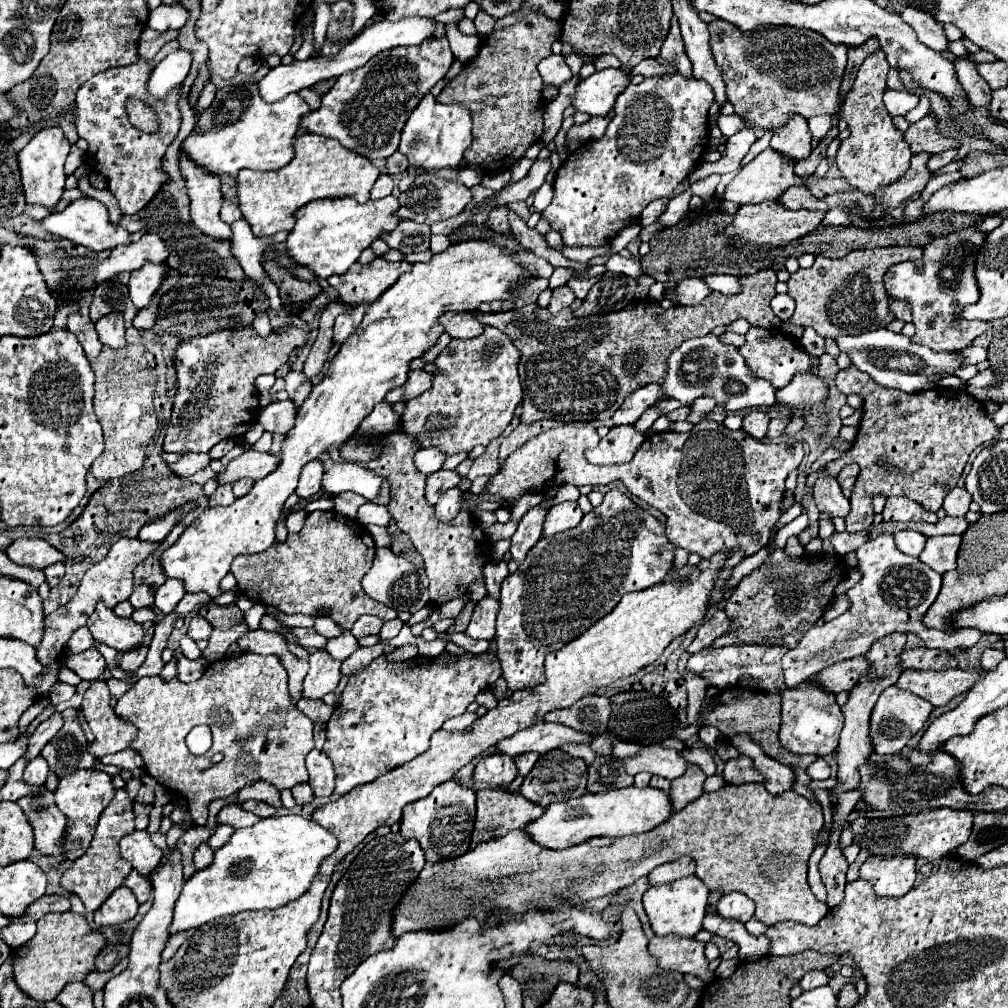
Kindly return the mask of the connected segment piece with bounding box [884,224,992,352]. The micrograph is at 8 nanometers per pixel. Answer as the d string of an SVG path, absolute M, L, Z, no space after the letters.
M980 224L960 228L958 232L938 236L932 244L924 246L922 258L914 262L900 262L886 272L884 286L888 296L892 300L904 300L912 308L912 322L916 326L916 334L912 336L914 344L928 346L934 352L958 352L992 328L990 322L968 322L958 316L958 310L980 298L976 256L986 236L988 232L982 232Z

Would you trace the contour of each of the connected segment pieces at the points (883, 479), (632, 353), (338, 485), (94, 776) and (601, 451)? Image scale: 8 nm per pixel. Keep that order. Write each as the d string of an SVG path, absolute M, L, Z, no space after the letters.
M854 366L838 372L836 386L840 392L858 394L864 400L862 422L850 452L826 464L832 476L838 476L838 472L852 462L860 466L850 498L852 512L846 516L848 532L862 532L872 526L874 496L906 496L926 510L938 512L944 496L960 480L972 450L984 442L994 442L1000 434L1000 426L984 414L982 402L962 390L932 388L906 394L874 384L870 376Z
M766 270L766 272L758 272L758 274L754 274L754 276L742 276L740 280L742 280L742 292L736 294L736 296L724 296L724 294L720 294L720 292L712 292L708 298L704 298L704 300L702 300L700 304L696 304L696 306L672 306L672 308L668 308L668 310L662 310L658 304L652 304L652 302L648 302L648 300L636 300L636 302L630 302L626 308L622 308L622 310L618 310L618 312L594 314L594 316L584 316L584 318L572 318L572 310L570 310L570 308L564 308L564 310L560 310L558 314L552 314L552 312L548 312L548 308L540 308L538 304L528 304L528 306L524 306L524 308L518 308L518 310L512 310L512 312L506 312L506 314L482 314L482 312L474 312L474 314L478 314L478 318L486 320L488 326L494 326L494 328L502 330L504 334L508 334L508 336L514 340L514 346L516 346L516 348L520 350L520 354L522 354L518 370L520 370L520 380L522 380L522 388L524 388L524 400L522 400L522 408L524 408L522 422L524 422L524 424L534 424L534 422L544 420L544 418L552 418L552 420L560 420L560 422L584 422L584 424L586 424L586 422L594 422L594 420L604 422L604 420L612 418L612 414L622 406L624 398L626 398L632 390L636 390L636 388L640 388L640 386L646 386L646 384L650 384L650 382L654 382L654 384L660 384L660 382L662 382L662 374L666 374L666 356L668 356L674 348L678 348L678 344L682 344L682 340L708 334L708 332L714 330L716 326L730 324L730 322L734 322L734 320L738 320L738 318L744 318L744 320L748 320L752 326L760 326L760 328L778 328L778 326L780 326L780 318L778 318L778 316L772 312L772 308L770 308L770 300L776 296L776 288L774 288L776 282L778 282L776 272L774 272L774 270Z
M350 462L350 464L334 464L326 470L322 478L322 488L330 494L356 492L366 500L374 500L380 490L382 478L374 476L374 472Z
M76 770L70 776L64 776L60 780L58 790L54 792L54 798L56 798L58 808L66 814L66 818L70 818L68 830L66 830L66 850L68 850L66 856L70 862L78 860L90 846L98 818L102 810L114 798L114 792L116 788L112 786L112 776L106 772L98 772L98 770Z
M616 426L612 428L596 448L586 450L584 456L590 464L624 464L634 458L634 452L646 440L644 432L638 432L634 426Z

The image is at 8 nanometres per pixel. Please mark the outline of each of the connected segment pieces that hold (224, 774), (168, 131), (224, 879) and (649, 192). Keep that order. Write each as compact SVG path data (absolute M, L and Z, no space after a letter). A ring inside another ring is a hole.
M244 652L238 658L224 658L220 662L210 664L200 680L188 682L188 684L178 682L176 678L172 678L170 682L164 682L160 676L140 678L116 702L114 712L120 720L126 720L138 728L138 736L134 738L130 748L142 756L146 772L154 776L162 786L170 788L172 792L180 794L186 800L192 820L198 826L204 826L208 822L210 802L226 799L240 792L244 786L254 784L258 780L270 782L272 786L276 786L276 790L292 790L296 784L308 782L304 758L314 748L314 742L312 742L314 722L308 716L304 716L292 702L288 692L288 674L280 658L274 654L260 656L254 652ZM198 724L208 724L212 728L212 748L204 756L190 754L184 742L192 726L198 726ZM216 752L222 752L224 760L212 766L210 758Z
M138 60L136 64L130 66L122 66L122 68L110 68L106 72L100 72L98 76L90 78L80 90L78 90L78 98L76 98L76 130L78 136L84 138L90 148L86 152L86 162L90 168L94 168L98 174L108 178L108 190L118 198L120 210L122 214L136 214L140 212L144 206L148 206L148 202L160 192L160 188L170 180L170 176L162 170L162 158L166 154L166 148L174 142L178 130L180 130L180 110L178 110L178 100L180 100L180 88L174 88L170 94L166 94L164 98L152 98L148 94L148 78L150 78L150 64L146 60ZM128 98L140 98L144 100L148 106L152 106L160 118L160 130L154 134L144 134L140 130L136 130L130 120L128 114L124 110L124 104Z
M272 816L254 828L240 828L230 842L216 850L212 866L198 870L186 880L174 908L170 934L198 928L214 918L232 916L244 910L274 910L300 898L312 884L326 856L338 848L332 832L302 816Z
M672 74L672 76L664 76L664 78L644 78L640 84L630 84L630 88L626 88L626 92L622 92L622 96L618 96L618 100L616 100L616 106L614 106L616 116L612 118L606 134L600 140L588 140L576 152L570 152L566 162L564 162L564 168L558 168L558 172L556 172L556 178L554 178L554 198L552 198L550 206L542 212L542 216L550 222L552 230L556 230L562 236L562 242L566 246L592 246L592 248L606 246L608 240L618 236L624 228L638 224L642 210L652 200L658 200L658 198L664 198L664 196L672 196L674 188L684 178L688 178L688 174L702 160L702 156L704 156L704 152L708 148L708 138L710 138L708 108L710 108L712 102L714 102L714 92L712 92L712 86L708 86L708 82L696 80L696 78L694 80L686 80L682 74Z

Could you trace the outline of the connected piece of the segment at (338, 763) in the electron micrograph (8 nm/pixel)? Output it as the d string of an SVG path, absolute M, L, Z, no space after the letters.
M446 650L438 658L416 656L404 662L390 662L386 654L382 654L366 670L348 680L340 706L334 708L326 724L324 742L324 752L334 762L334 792L338 796L426 752L432 734L440 730L448 718L464 714L468 704L476 700L476 694L490 690L502 676L496 654L464 654L444 664L450 658Z

